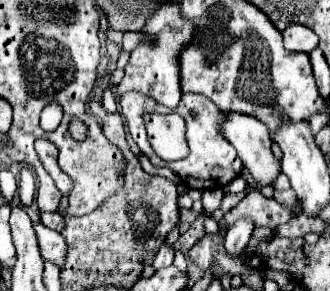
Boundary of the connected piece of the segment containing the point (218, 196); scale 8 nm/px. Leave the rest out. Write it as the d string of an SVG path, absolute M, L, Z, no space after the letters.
M212 188L202 192L201 202L206 212L213 212L220 208L223 199L223 191L221 188Z

